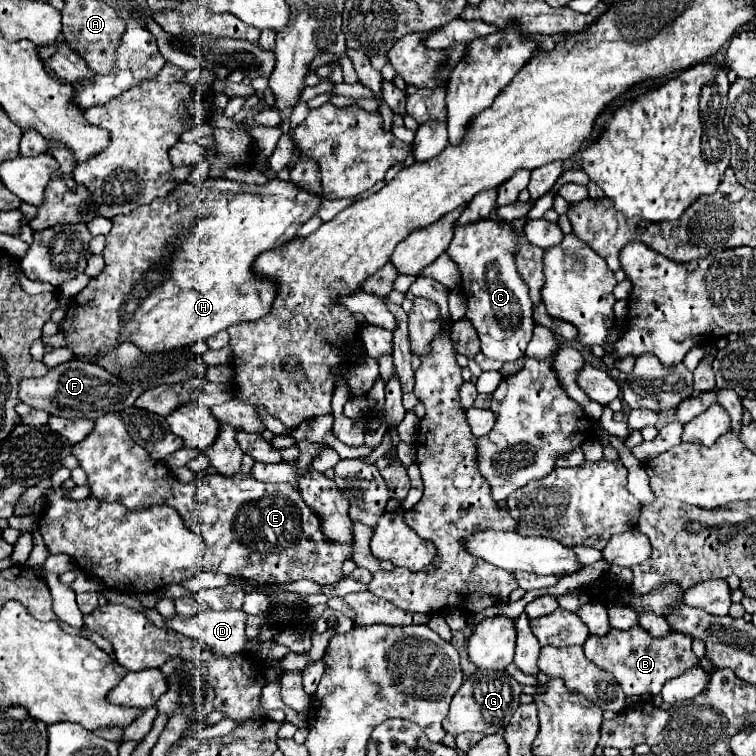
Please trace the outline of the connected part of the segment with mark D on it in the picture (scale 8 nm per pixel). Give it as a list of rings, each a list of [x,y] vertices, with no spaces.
[[[226,609],[226,611],[202,611],[192,617],[174,617],[176,623],[166,621],[166,627],[188,635],[202,645],[206,645],[214,655],[228,657],[234,653],[246,651],[246,613],[236,611],[236,609]]]

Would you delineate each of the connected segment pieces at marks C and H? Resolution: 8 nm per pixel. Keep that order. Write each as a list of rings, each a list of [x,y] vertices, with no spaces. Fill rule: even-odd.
[[[486,217],[474,223],[458,225],[454,239],[446,247],[446,255],[460,269],[462,291],[468,305],[466,319],[474,325],[482,343],[482,353],[488,359],[516,361],[524,357],[526,345],[532,339],[532,301],[528,285],[516,269],[516,245],[518,233],[512,223],[498,217]]]
[[[208,179],[202,187],[184,181],[168,197],[154,199],[148,205],[140,205],[130,215],[112,219],[112,231],[106,235],[102,253],[106,269],[90,279],[74,297],[58,329],[66,335],[66,345],[76,357],[94,359],[100,353],[110,353],[124,341],[134,343],[146,355],[154,351],[164,353],[208,339],[230,325],[256,321],[272,307],[276,285],[254,277],[254,259],[268,249],[292,241],[300,225],[318,209],[320,197],[296,189],[290,181],[274,179],[266,185],[246,185],[228,179]]]

